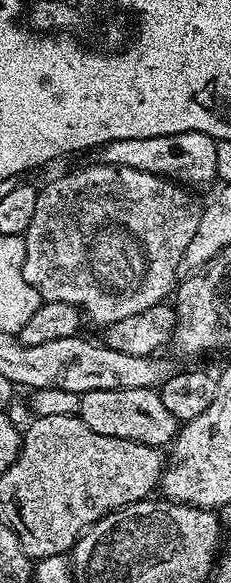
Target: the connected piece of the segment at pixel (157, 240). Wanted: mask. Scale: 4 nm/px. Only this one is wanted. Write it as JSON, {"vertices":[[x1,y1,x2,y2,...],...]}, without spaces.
{"vertices":[[96,161,92,167,79,167,76,171,69,172,68,175,57,176,52,183,47,183,44,187,40,186,38,193,37,210,33,212,33,221,29,221,29,229,22,235,25,241,23,276,25,281,29,281,29,285,33,285,33,289,37,289,42,302,65,301,69,305,78,307,86,318,88,315,99,326,99,329,103,329,106,328,107,324,115,323,127,315,136,315,153,305,164,302,176,290,177,280,181,275,179,262,189,245,189,241,193,241,193,233,197,233,197,221,201,221,200,200,195,200,190,195,192,192,186,186,162,175,145,173,141,169,119,167,116,163]]}

